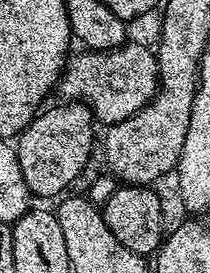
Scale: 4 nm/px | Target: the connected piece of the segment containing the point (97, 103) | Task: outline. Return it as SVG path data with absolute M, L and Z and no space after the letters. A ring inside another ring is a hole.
M126 43L117 49L102 49L100 51L74 52L66 60L65 68L59 82L59 93L62 93L64 100L69 103L81 103L87 106L90 113L102 126L108 127L135 115L146 105L152 97L157 94L157 54L152 48L145 45L132 45Z

